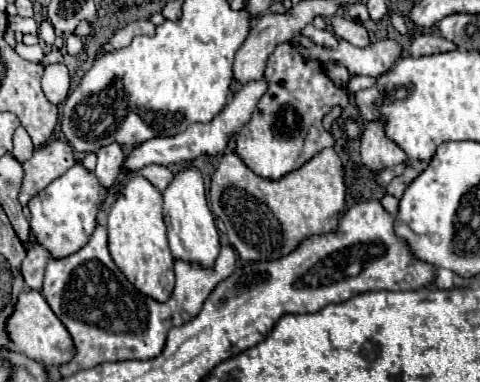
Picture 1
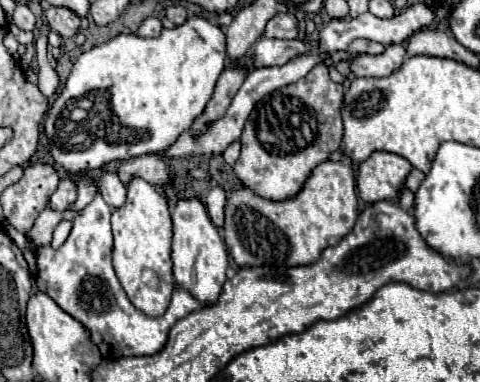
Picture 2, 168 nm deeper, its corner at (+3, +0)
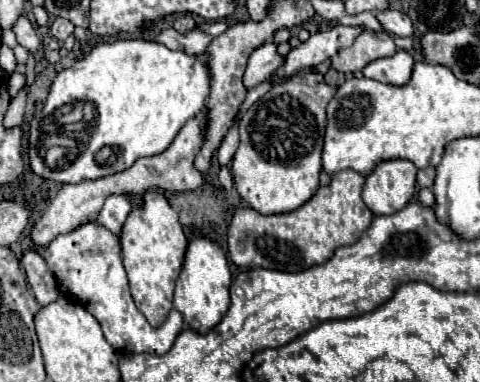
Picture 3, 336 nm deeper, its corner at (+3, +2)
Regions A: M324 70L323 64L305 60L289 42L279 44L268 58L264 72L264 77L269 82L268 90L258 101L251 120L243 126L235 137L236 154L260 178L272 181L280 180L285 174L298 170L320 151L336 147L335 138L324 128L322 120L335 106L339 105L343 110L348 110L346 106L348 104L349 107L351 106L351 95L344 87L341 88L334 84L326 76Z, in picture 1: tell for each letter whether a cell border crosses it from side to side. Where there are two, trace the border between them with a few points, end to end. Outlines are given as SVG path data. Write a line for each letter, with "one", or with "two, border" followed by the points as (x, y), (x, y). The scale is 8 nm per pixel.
A: one

